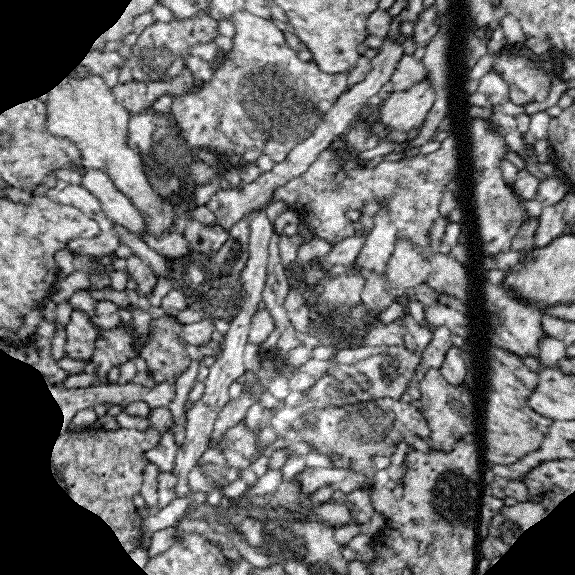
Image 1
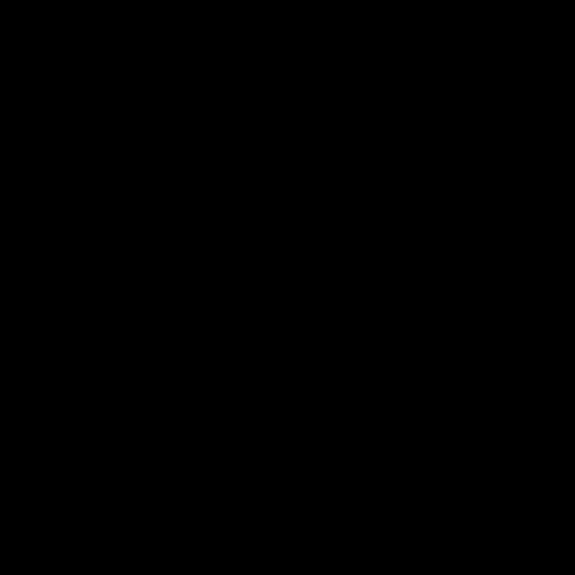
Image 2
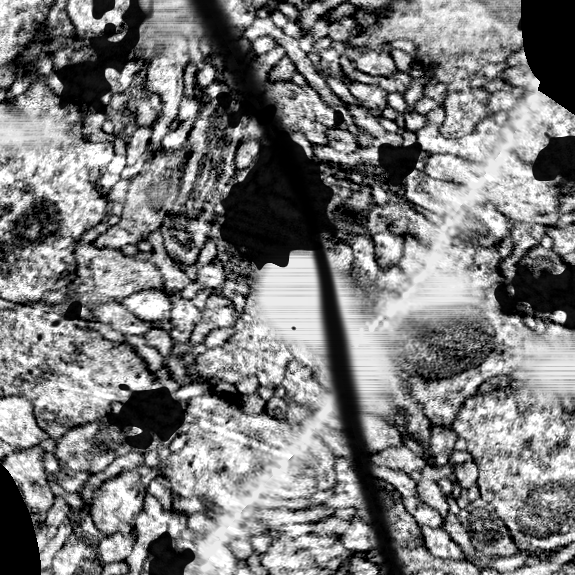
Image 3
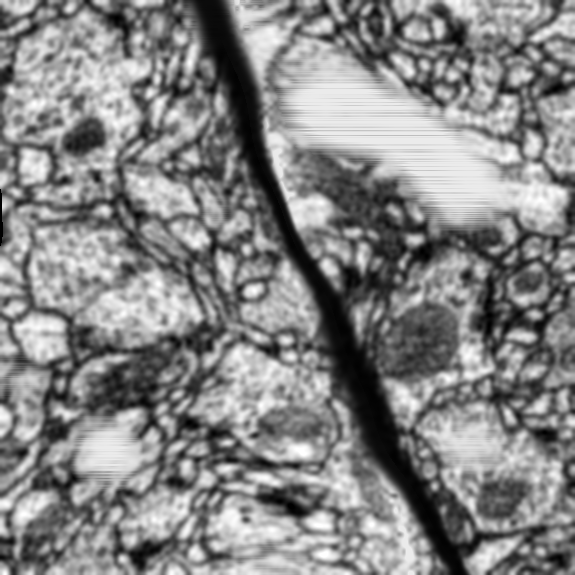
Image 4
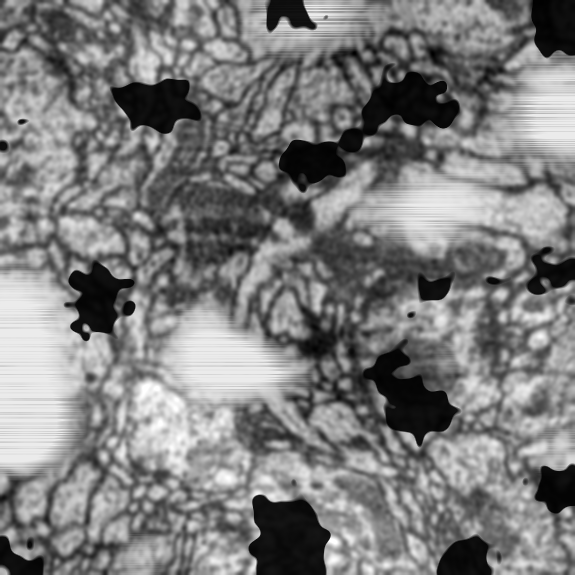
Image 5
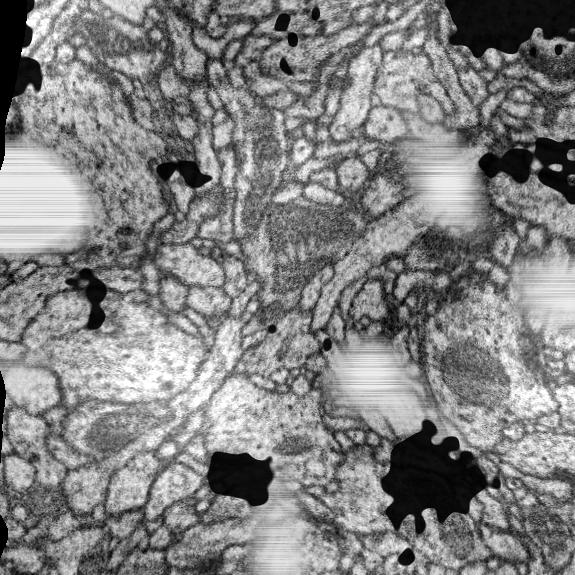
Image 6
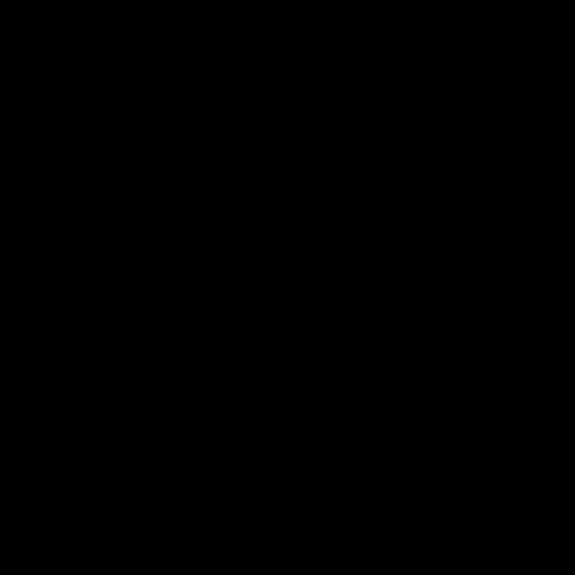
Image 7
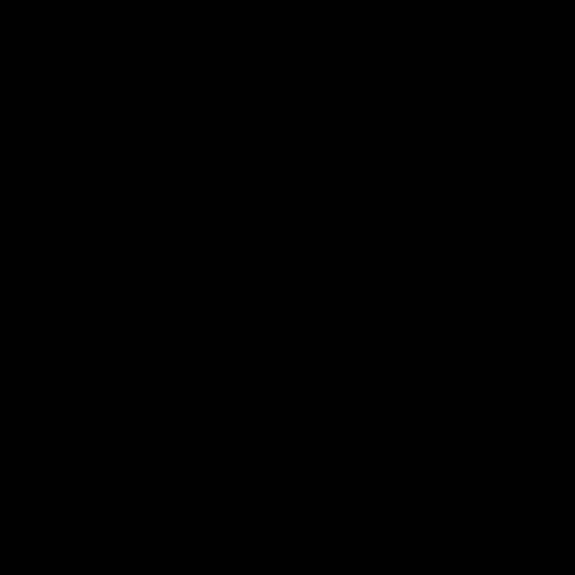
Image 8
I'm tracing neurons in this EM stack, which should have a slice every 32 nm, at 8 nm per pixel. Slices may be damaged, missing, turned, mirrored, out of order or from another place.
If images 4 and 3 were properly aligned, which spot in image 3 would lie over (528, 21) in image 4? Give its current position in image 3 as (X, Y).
(500, 45)

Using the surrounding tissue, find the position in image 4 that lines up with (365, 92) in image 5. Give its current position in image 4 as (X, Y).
(388, 79)

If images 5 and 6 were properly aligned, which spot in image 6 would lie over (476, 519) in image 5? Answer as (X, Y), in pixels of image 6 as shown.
(566, 497)

